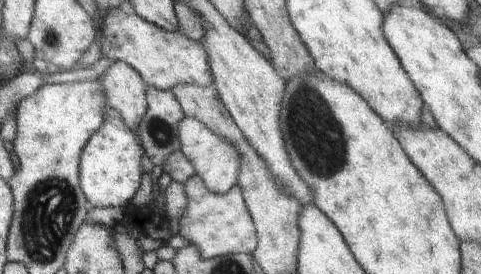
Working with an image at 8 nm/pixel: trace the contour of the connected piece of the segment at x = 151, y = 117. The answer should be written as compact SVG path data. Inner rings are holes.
M149 85L145 89L147 108L138 126L140 141L149 160L162 166L171 153L181 150L178 126L185 120L185 112L172 89L162 91Z

